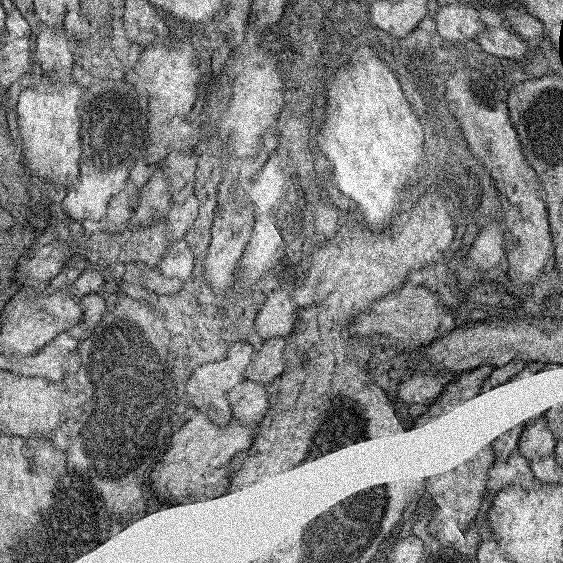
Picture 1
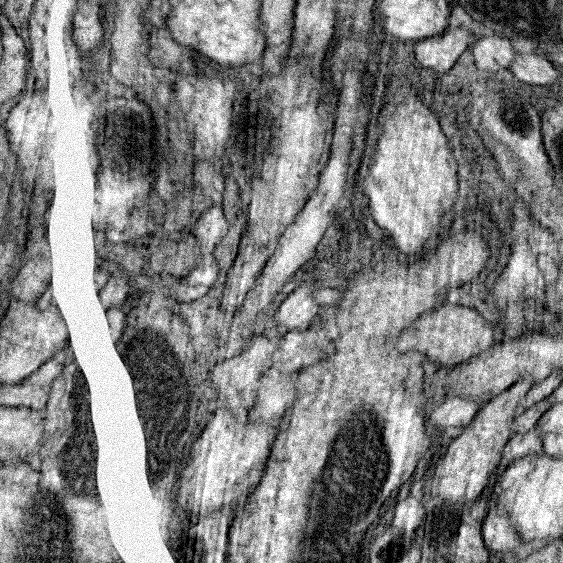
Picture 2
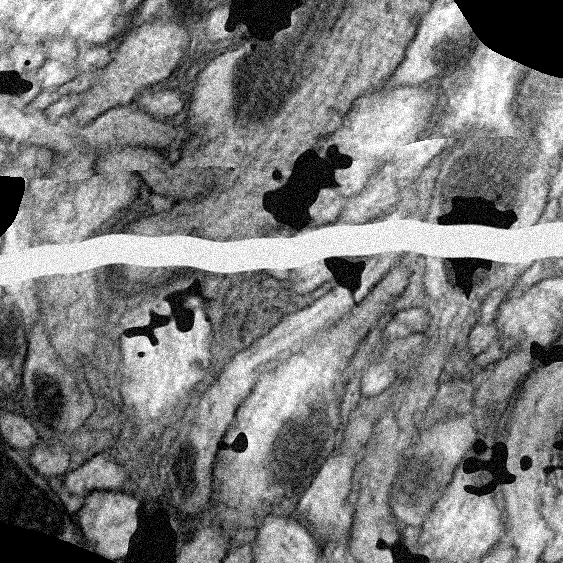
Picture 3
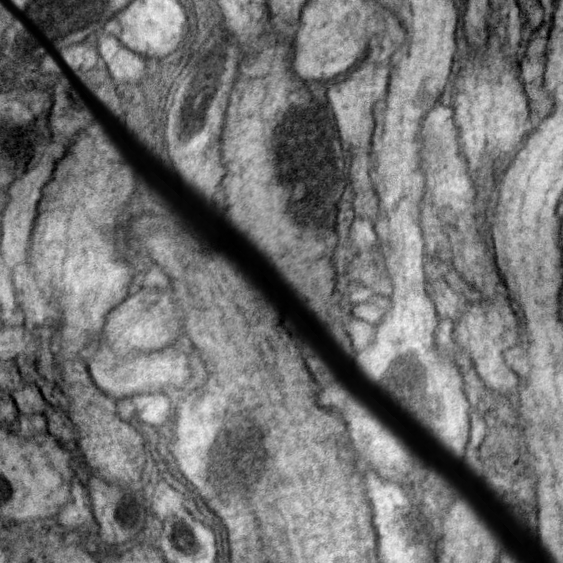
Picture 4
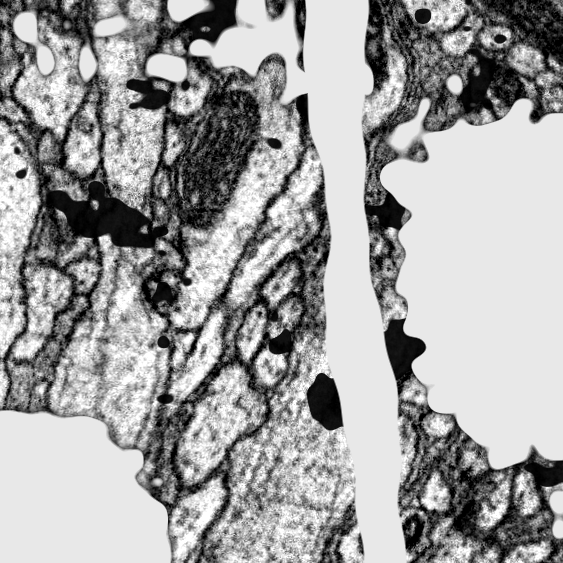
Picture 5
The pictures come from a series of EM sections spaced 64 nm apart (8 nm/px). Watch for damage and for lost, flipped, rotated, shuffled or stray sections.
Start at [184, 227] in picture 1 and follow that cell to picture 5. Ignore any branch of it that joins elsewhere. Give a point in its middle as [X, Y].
[161, 211]

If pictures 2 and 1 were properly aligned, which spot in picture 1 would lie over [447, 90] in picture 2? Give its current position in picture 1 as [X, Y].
[408, 54]

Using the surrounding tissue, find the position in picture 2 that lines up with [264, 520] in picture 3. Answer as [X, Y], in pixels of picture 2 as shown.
[265, 57]

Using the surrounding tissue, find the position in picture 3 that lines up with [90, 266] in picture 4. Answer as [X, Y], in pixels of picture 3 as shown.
[99, 201]

